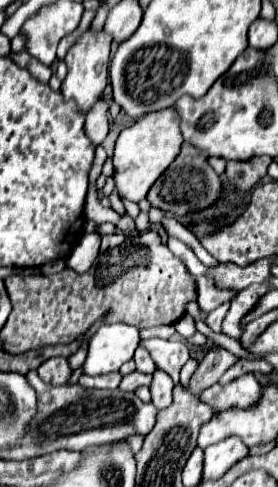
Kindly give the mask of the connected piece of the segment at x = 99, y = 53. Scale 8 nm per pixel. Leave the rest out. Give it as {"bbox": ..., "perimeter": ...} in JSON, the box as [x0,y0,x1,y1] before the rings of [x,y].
{"bbox":[62,32,112,112],"perimeter":[[[86,32],[66,54],[64,62],[68,66],[68,74],[62,82],[62,96],[64,100],[74,100],[80,108],[80,112],[88,112],[104,94],[104,88],[108,84],[108,60],[110,60],[110,42],[112,38],[104,32]]]}

